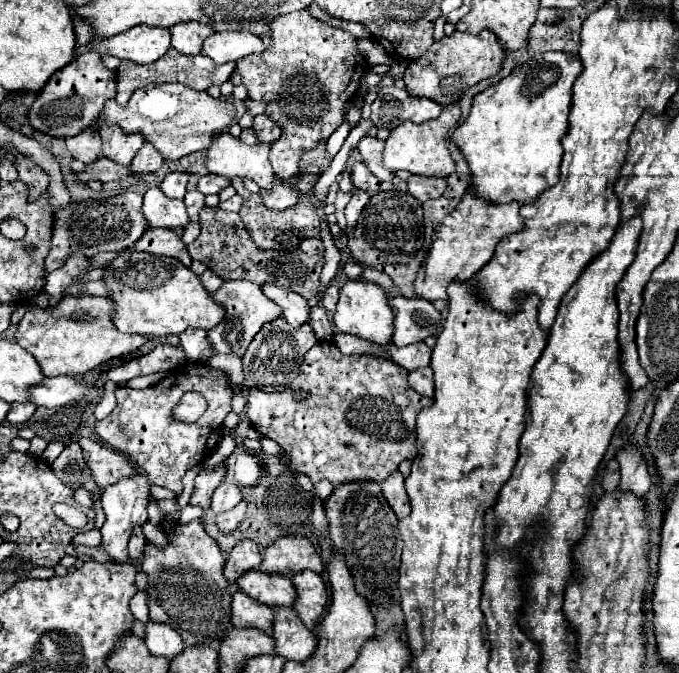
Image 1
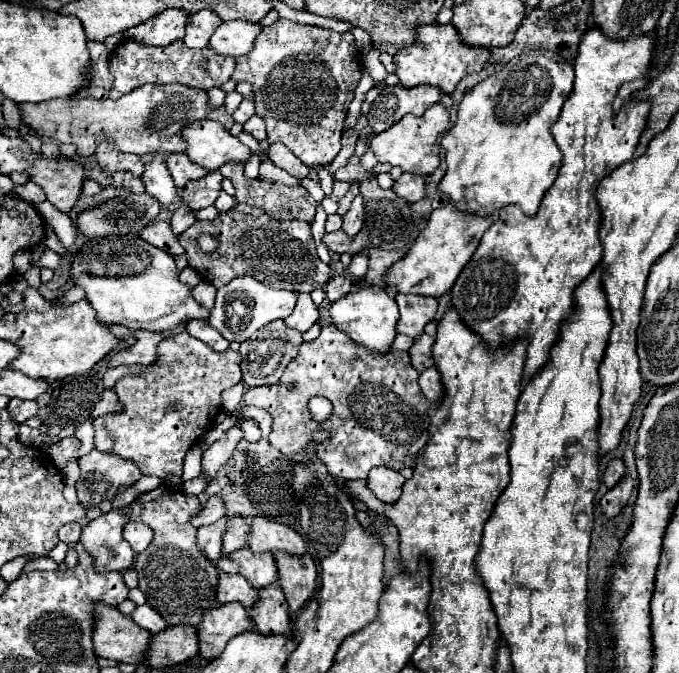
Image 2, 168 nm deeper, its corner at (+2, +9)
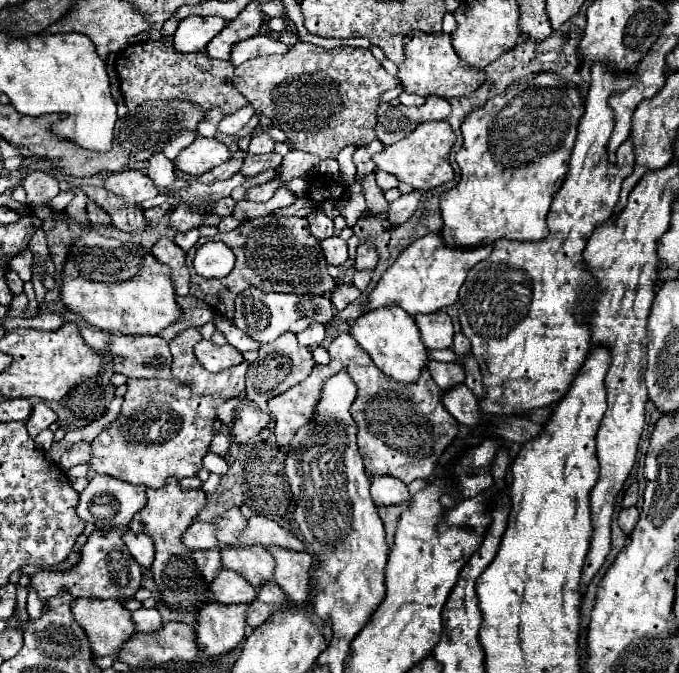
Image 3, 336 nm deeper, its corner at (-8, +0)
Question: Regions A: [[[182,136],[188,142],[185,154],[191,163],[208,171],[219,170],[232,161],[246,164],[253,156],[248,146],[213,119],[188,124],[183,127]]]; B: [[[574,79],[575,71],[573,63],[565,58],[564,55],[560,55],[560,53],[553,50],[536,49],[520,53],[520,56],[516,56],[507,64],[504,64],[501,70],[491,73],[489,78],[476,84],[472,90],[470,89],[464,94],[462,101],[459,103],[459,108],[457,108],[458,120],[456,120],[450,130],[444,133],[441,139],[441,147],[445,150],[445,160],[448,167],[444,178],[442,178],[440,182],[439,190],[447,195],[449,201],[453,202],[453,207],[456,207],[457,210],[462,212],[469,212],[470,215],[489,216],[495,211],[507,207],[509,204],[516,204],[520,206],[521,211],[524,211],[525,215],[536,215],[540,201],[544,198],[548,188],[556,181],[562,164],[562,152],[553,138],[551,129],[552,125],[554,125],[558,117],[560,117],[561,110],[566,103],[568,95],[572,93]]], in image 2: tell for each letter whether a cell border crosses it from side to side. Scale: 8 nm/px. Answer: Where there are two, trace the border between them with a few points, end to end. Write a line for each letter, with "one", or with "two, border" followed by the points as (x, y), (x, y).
A: one
B: one

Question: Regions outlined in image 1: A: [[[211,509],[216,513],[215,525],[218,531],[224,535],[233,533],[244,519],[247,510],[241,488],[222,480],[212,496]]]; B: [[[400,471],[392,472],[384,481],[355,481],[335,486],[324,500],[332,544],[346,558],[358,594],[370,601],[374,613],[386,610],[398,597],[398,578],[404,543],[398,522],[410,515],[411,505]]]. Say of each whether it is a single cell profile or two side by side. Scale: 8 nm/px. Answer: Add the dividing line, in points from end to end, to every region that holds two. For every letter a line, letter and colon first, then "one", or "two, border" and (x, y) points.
A: two, border (242, 500), (228, 511), (216, 514)
B: two, border (380, 482), (381, 494), (399, 519)

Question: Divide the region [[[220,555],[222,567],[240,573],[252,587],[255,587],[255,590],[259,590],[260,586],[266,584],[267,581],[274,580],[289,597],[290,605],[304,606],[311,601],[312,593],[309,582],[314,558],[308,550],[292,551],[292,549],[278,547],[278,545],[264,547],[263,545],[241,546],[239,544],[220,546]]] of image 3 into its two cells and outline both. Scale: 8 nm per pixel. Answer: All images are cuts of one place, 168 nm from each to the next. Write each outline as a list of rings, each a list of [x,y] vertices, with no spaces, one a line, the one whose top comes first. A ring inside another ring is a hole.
[[[263,545],[220,546],[222,567],[240,573],[255,590],[273,580],[276,563]]]
[[[270,545],[265,549],[274,557],[276,563],[273,580],[289,597],[290,605],[304,606],[311,601],[309,582],[314,558],[308,550],[292,551],[278,545]]]

